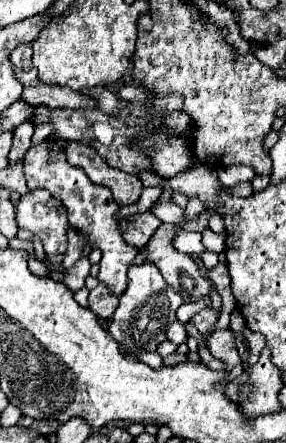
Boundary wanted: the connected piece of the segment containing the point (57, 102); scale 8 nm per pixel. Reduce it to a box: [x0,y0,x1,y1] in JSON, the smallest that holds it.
[16,69,96,109]

